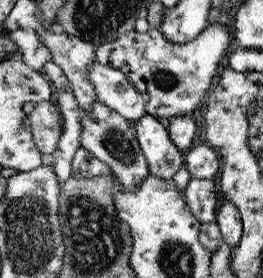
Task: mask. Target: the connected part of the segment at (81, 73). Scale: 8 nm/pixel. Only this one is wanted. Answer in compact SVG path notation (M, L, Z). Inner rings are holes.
M59 30L43 31L42 36L52 61L65 73L79 107L89 111L96 99L95 88L87 74L89 66L96 62L94 44Z

